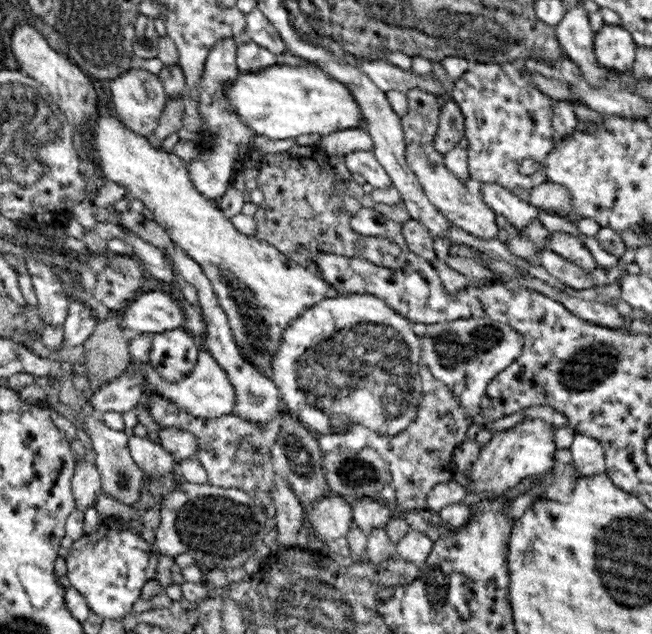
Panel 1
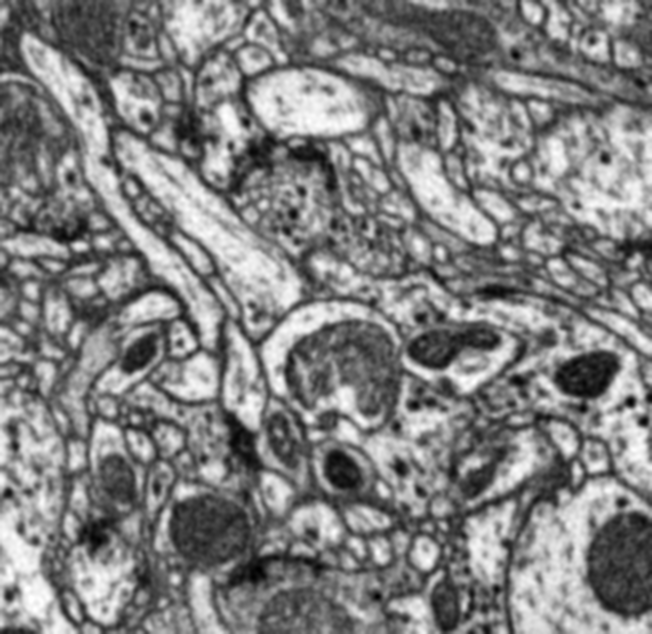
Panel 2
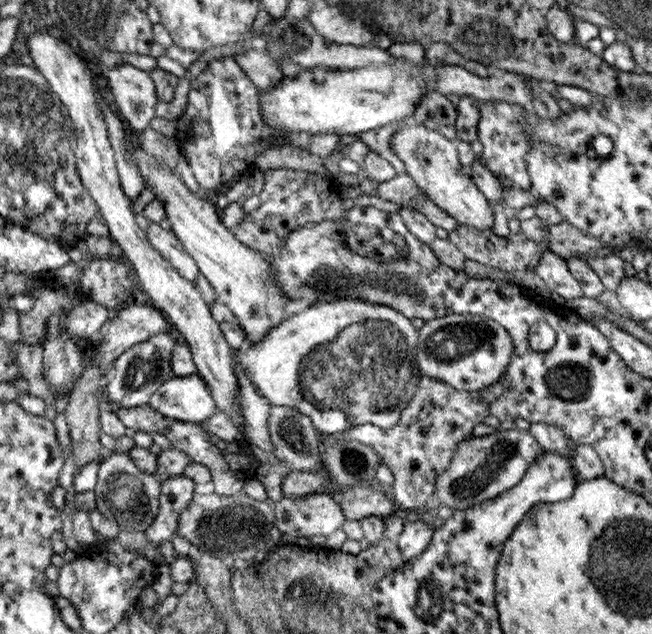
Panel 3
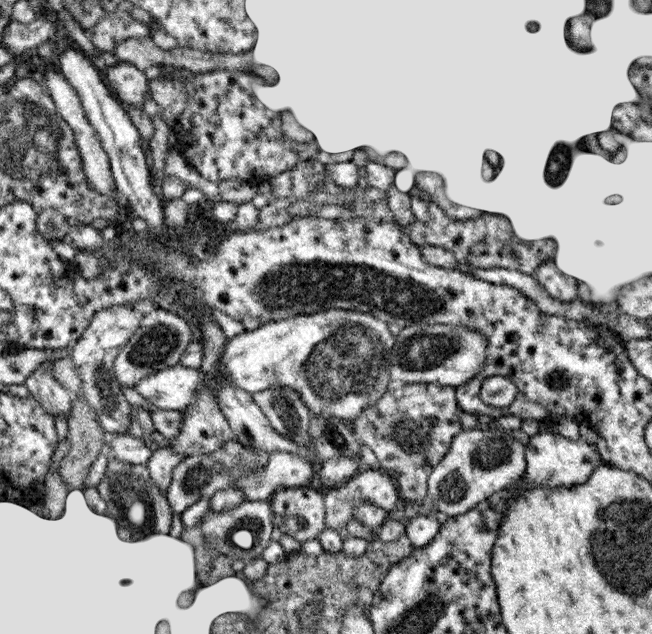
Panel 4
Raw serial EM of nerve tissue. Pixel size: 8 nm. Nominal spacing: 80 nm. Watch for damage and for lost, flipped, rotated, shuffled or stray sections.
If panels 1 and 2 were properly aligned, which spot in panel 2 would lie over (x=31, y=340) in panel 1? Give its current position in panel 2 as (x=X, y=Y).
(x=33, y=333)

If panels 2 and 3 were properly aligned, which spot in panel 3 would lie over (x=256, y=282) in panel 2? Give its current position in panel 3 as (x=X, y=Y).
(x=246, y=293)

